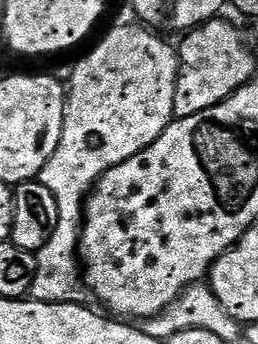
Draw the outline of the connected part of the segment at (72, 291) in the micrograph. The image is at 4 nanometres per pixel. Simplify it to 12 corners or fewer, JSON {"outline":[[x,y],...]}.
{"outline":[[116,26],[72,70],[38,181],[58,228],[33,302],[87,303],[84,204],[176,113],[180,56]]}

